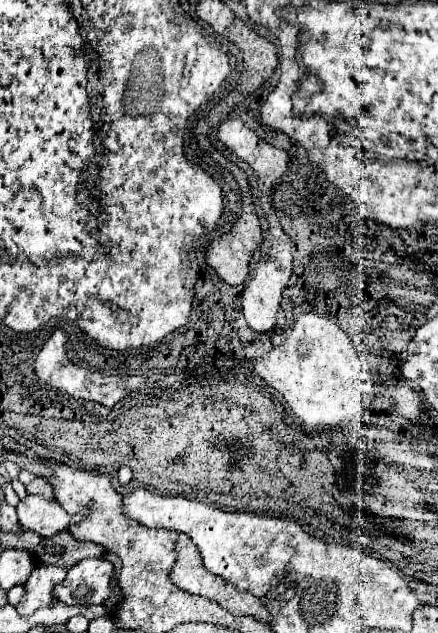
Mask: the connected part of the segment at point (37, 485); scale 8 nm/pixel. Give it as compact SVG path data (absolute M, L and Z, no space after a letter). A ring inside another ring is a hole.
M33 479L29 485L27 485L27 493L39 493L43 495L45 499L51 499L53 497L53 487L45 481L45 479Z

